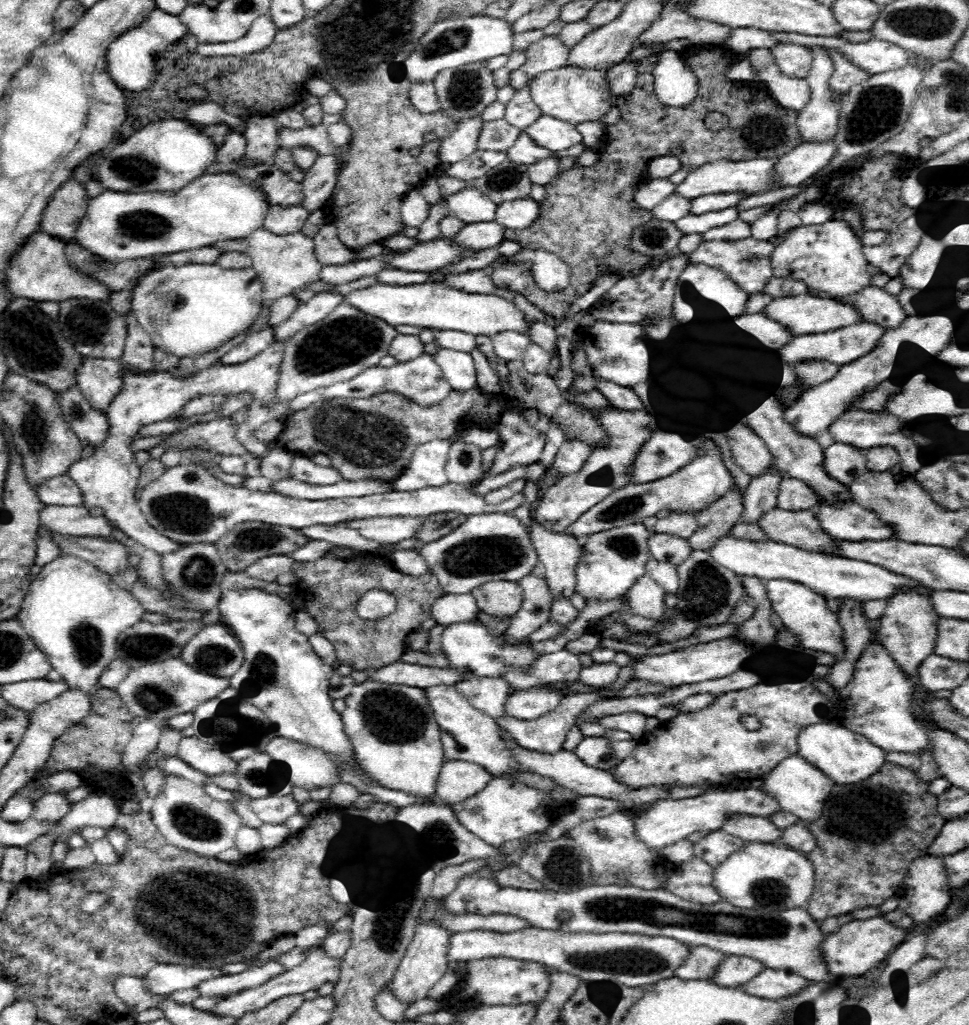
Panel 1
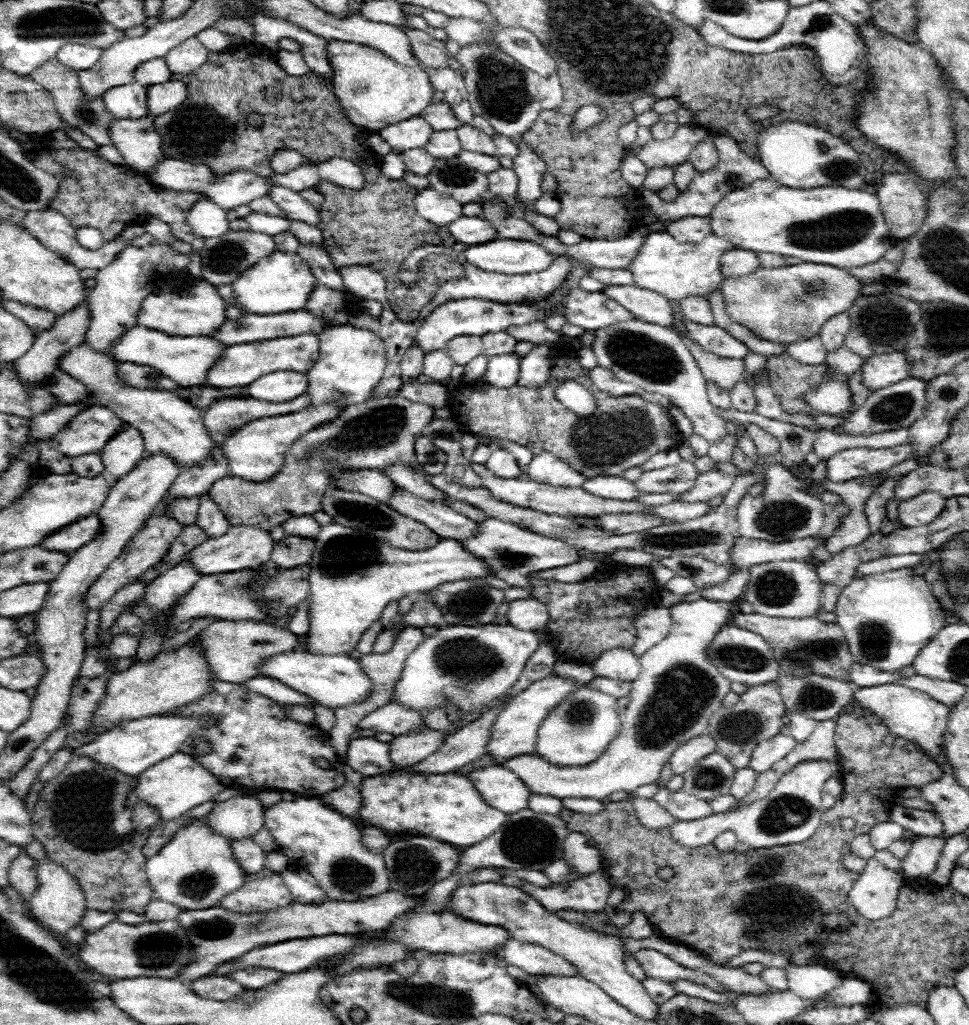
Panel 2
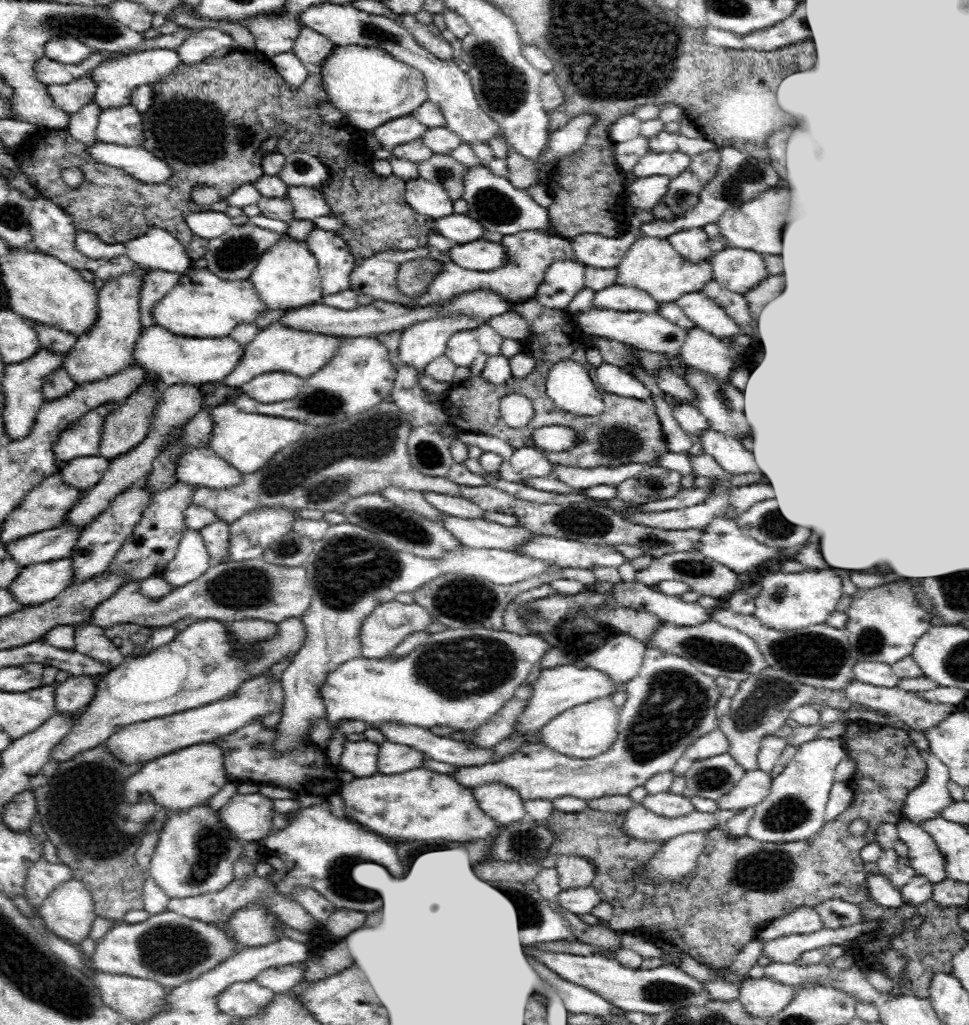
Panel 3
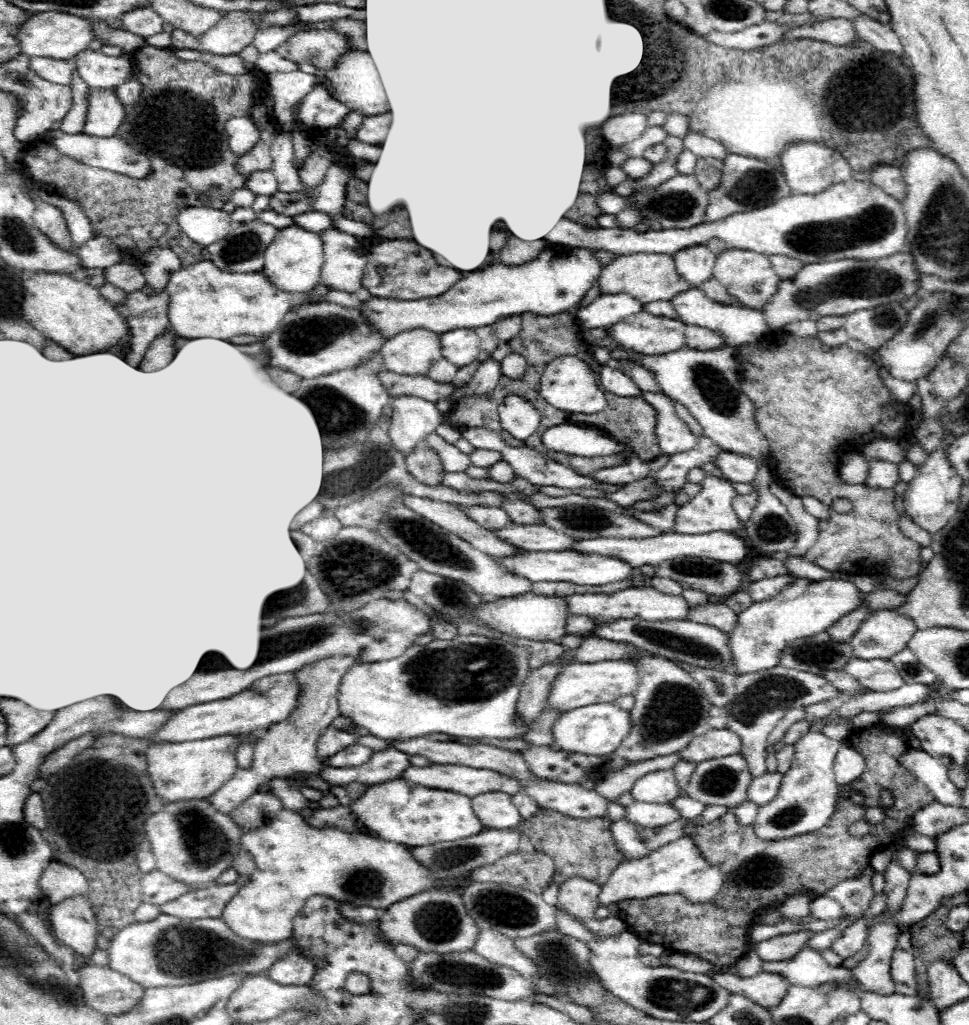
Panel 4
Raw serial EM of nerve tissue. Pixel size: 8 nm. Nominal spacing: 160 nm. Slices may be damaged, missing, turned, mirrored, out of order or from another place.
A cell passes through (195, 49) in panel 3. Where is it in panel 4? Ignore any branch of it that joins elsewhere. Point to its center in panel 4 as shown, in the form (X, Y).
(236, 31)

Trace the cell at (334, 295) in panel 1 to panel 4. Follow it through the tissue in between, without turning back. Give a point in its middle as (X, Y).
(606, 311)

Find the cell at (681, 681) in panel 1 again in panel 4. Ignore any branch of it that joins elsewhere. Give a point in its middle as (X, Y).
(469, 688)

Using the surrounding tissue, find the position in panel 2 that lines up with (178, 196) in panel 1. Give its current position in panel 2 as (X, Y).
(790, 196)

